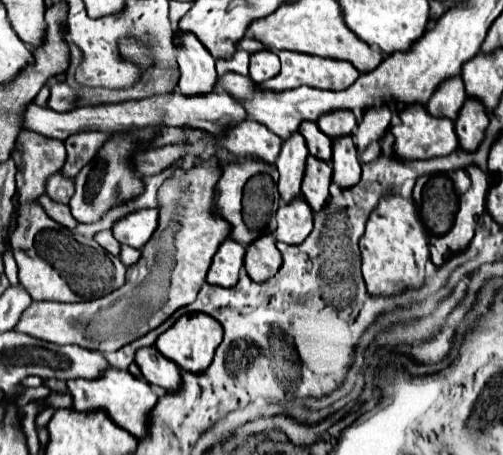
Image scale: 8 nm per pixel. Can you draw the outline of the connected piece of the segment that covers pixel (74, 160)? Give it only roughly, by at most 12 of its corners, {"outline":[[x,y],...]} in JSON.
{"outline":[[76,133],[66,143],[62,173],[74,179],[108,139],[106,133]]}

